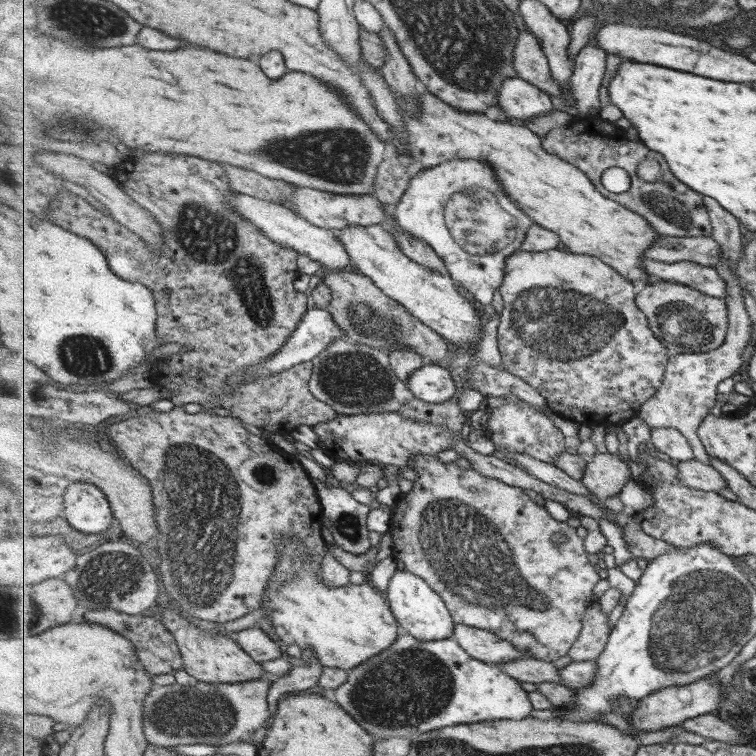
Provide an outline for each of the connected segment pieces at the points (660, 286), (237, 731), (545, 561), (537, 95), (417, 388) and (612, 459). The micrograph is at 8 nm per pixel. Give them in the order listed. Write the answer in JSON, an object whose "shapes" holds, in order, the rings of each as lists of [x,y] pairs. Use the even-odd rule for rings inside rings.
{"shapes":[[[[657,280],[640,286],[636,303],[648,315],[653,332],[672,355],[705,354],[717,350],[726,342],[730,318],[725,299],[709,296],[689,286]]],[[[271,678],[257,679],[240,683],[208,683],[198,681],[195,686],[154,686],[145,699],[144,732],[148,741],[162,747],[179,746],[181,744],[210,744],[225,746],[231,742],[245,741],[252,743],[257,730],[265,730],[271,718],[267,692]]],[[[419,453],[415,457],[413,469],[417,474],[417,478],[413,482],[414,487],[407,494],[402,495],[393,506],[394,519],[392,520],[392,527],[388,530],[393,538],[393,551],[398,552],[395,558],[400,558],[405,569],[424,578],[443,596],[443,600],[451,611],[456,624],[493,631],[495,634],[499,634],[501,638],[515,644],[519,650],[530,652],[539,660],[553,662],[557,658],[567,655],[581,636],[585,611],[598,601],[594,597],[593,590],[597,590],[597,582],[601,582],[601,570],[598,570],[598,566],[595,564],[595,557],[585,550],[585,537],[580,538],[577,530],[573,526],[569,526],[567,522],[555,520],[547,508],[533,502],[531,493],[520,487],[501,482],[500,479],[485,476],[473,468],[461,468],[455,461],[445,463],[441,462],[435,455]],[[557,532],[565,532],[567,535],[567,544],[563,547],[559,547],[553,542],[553,534],[557,534]]],[[[517,76],[507,79],[500,88],[500,108],[507,117],[529,118],[551,113],[553,96],[532,82],[527,82]]],[[[445,364],[423,365],[408,378],[407,385],[417,398],[433,404],[449,404],[457,392],[455,380]]],[[[596,452],[589,460],[582,481],[600,500],[619,495],[632,476],[632,467],[618,453]]]]}

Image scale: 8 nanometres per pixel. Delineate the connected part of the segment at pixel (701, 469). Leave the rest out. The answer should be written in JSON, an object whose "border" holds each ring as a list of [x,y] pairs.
{"border":[[[696,458],[690,461],[681,461],[678,467],[678,477],[685,483],[685,486],[706,492],[730,489],[723,473]]]}

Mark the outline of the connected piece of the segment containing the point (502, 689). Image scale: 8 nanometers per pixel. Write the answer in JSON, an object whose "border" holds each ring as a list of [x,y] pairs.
{"border":[[[402,630],[396,644],[376,654],[363,665],[348,670],[348,681],[334,691],[334,699],[357,720],[376,741],[399,736],[413,741],[429,731],[461,724],[502,719],[523,720],[531,717],[533,702],[530,693],[521,688],[520,679],[513,678],[499,664],[473,658],[455,638],[422,641]]]}

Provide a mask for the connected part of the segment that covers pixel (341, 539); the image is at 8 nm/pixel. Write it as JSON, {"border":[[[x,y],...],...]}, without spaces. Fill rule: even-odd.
{"border":[[[313,479],[319,492],[324,514],[330,519],[330,528],[338,547],[352,554],[363,554],[371,548],[368,516],[371,506],[360,504],[344,488],[328,487]]]}

